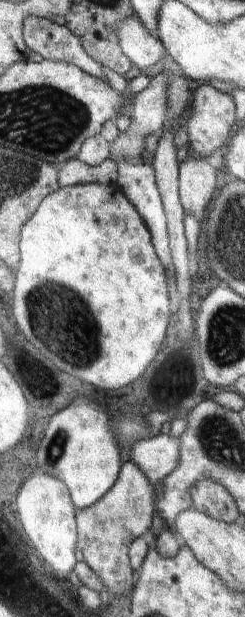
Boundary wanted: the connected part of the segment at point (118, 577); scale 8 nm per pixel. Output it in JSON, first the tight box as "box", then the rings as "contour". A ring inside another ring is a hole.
{"box":[77,460,155,596],"contour":[[[125,460],[119,480],[97,504],[77,510],[77,530],[79,531],[78,548],[83,552],[84,561],[103,579],[105,588],[112,596],[131,594],[138,571],[134,571],[129,556],[134,540],[142,537],[154,523],[155,494],[154,483],[133,461]]]}

